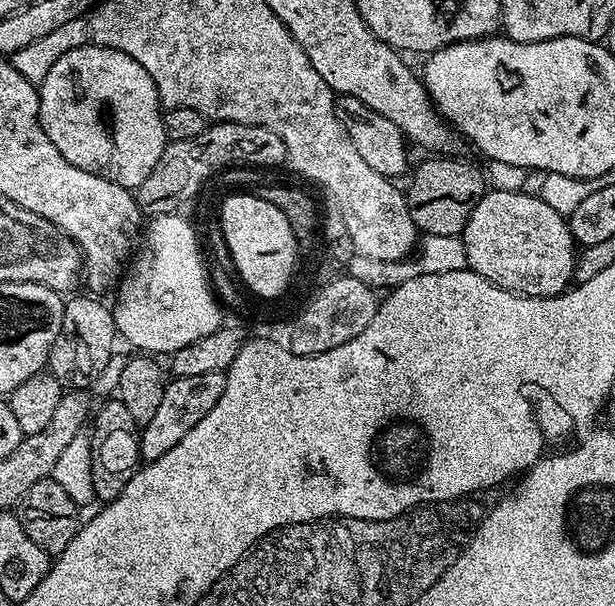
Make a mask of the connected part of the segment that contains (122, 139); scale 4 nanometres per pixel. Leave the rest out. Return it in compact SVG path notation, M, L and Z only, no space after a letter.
M92 42L82 43L78 47L67 50L67 54L63 54L59 58L59 62L55 62L55 66L51 66L51 70L47 70L47 78L43 78L43 82L39 85L39 95L41 101L37 116L41 119L43 130L47 134L47 138L51 138L55 150L59 150L59 154L63 154L63 158L67 158L67 162L71 162L71 166L79 166L79 170L87 170L91 174L107 178L111 182L130 190L138 188L147 178L147 174L151 174L151 170L155 170L155 162L159 162L167 143L165 122L161 109L162 103L155 82L151 82L151 74L147 74L147 70L143 70L143 66L139 66L139 62L135 62L135 58L131 58L114 48L103 48L101 45Z

